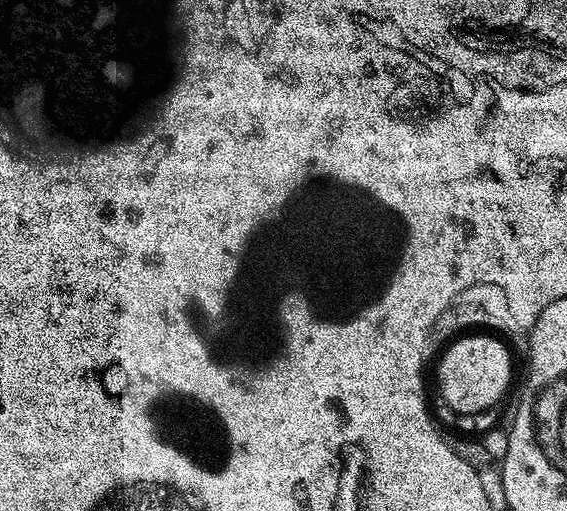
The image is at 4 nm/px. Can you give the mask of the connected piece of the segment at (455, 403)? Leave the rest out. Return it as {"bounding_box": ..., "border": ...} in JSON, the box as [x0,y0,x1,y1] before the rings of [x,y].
{"bounding_box":[436,331,512,414],"border":[[[484,331],[473,333],[476,333],[473,337],[457,336],[447,346],[449,349],[445,348],[439,354],[441,357],[440,366],[436,369],[436,381],[440,384],[441,399],[452,408],[453,414],[481,413],[497,408],[512,381],[512,357],[507,347],[500,342],[503,340],[496,335],[487,337]]]}

